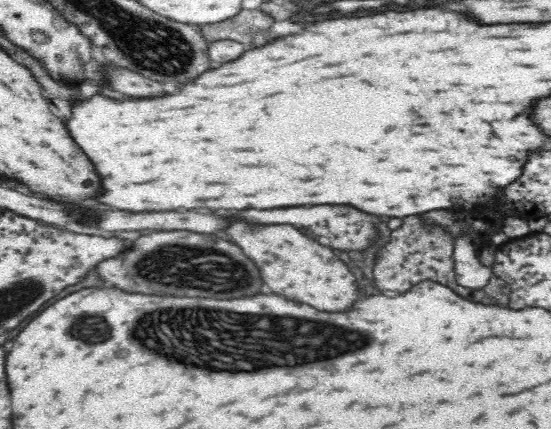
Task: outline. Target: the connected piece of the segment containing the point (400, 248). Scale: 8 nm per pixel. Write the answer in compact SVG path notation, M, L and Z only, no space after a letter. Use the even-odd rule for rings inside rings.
M404 217L402 225L394 229L388 237L388 241L378 249L374 259L374 281L376 287L382 291L396 291L406 293L412 291L414 285L420 285L422 281L436 281L440 285L448 285L456 295L468 299L468 301L480 301L484 297L484 291L472 291L464 289L456 283L454 277L454 239L450 233L436 231L424 231L418 217Z

